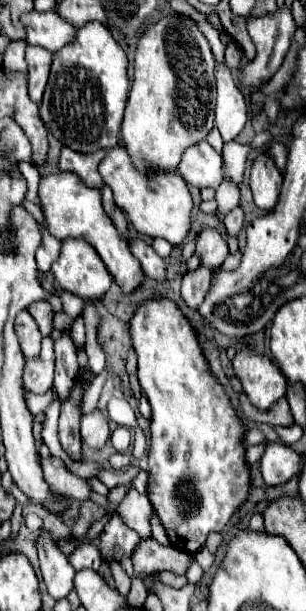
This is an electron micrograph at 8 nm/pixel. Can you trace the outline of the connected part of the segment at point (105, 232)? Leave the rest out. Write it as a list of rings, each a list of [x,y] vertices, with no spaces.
[[[58,173],[42,177],[40,181],[40,201],[42,211],[46,217],[46,229],[50,235],[54,235],[58,241],[64,241],[68,237],[80,237],[88,245],[92,245],[102,263],[108,267],[108,273],[112,279],[120,285],[122,293],[128,295],[136,291],[144,281],[144,271],[138,263],[138,259],[132,255],[128,239],[118,233],[112,219],[102,209],[102,197],[98,189],[86,187],[82,181],[76,179],[74,173]]]

